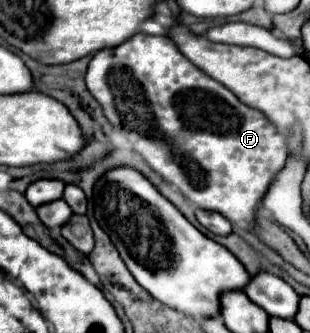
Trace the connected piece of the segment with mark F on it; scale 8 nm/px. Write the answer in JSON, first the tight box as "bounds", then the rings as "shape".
{"bounds":[87,34,287,230],"shape":[[[137,34],[121,46],[99,50],[89,62],[87,88],[101,104],[107,120],[121,132],[131,132],[125,136],[133,150],[139,152],[157,174],[175,184],[189,202],[197,208],[223,214],[231,224],[247,222],[247,228],[255,230],[257,206],[287,160],[283,136],[275,132],[275,126],[267,122],[259,110],[251,110],[239,102],[229,88],[191,64],[167,36]]]}

